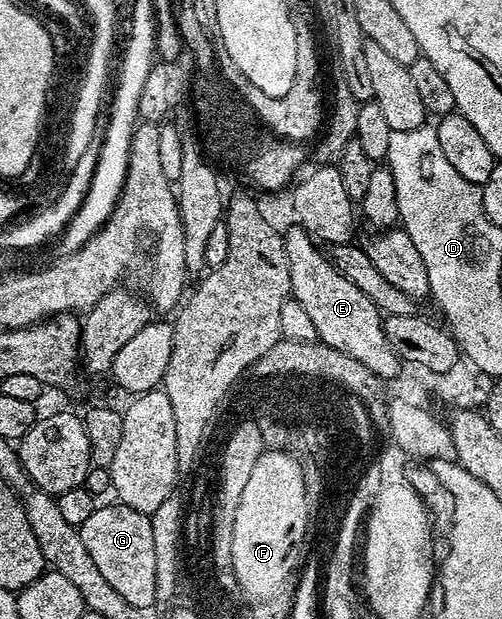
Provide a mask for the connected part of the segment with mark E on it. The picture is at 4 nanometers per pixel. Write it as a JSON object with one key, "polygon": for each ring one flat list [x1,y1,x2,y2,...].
{"polygon":[[295,224,283,234,283,243,285,244,285,256,289,264,289,280,291,281,290,297,296,298,305,308,306,314,313,320,315,337,318,341,324,342,331,348,339,349,341,353,348,354,354,360,361,360,369,372,373,372,380,380,390,380,399,370,401,359,395,353,395,349,389,344,389,340,383,331,384,315,379,313,373,300,353,284,334,264,331,263,330,257,323,254,314,238,303,229,302,226]]}

